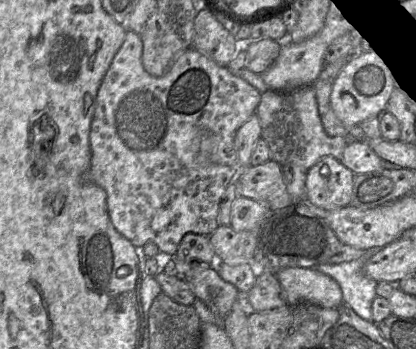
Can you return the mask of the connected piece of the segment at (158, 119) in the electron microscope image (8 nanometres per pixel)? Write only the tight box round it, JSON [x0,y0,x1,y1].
[87,30,262,257]

